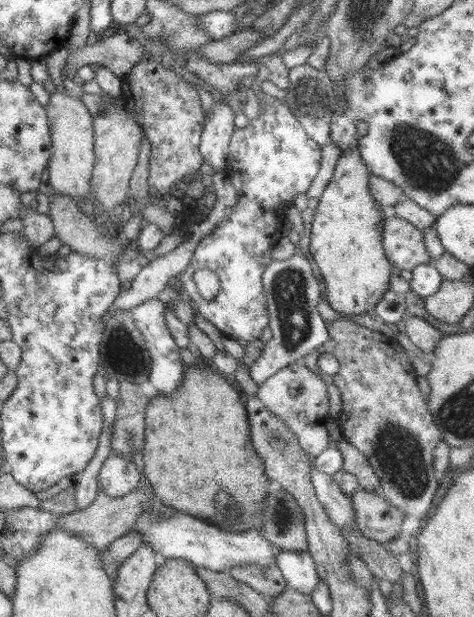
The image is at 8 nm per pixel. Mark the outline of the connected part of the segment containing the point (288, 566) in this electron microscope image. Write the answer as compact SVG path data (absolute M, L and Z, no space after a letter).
M279 550L275 563L280 568L288 587L303 594L311 594L319 584L313 557L307 552Z

